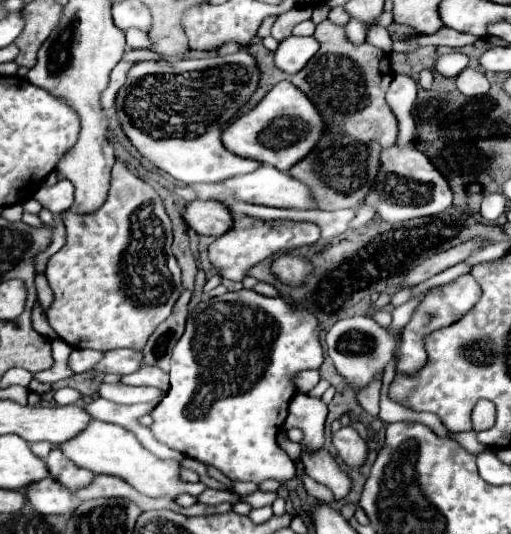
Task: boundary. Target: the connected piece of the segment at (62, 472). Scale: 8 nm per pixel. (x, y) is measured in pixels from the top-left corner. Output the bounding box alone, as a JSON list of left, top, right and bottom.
[46,449,94,493]

